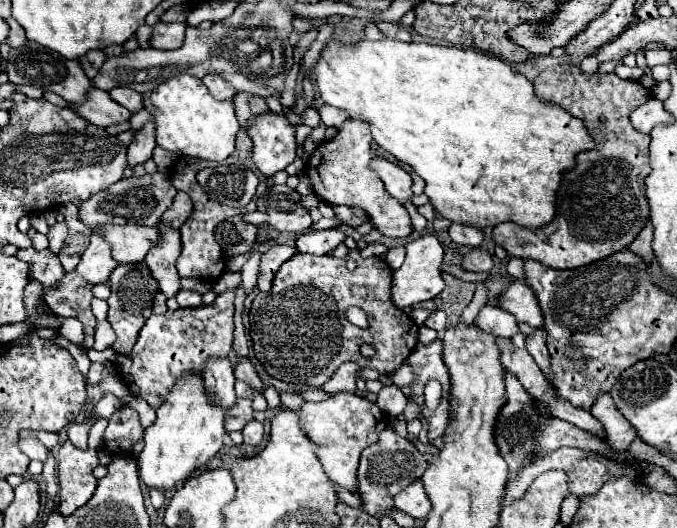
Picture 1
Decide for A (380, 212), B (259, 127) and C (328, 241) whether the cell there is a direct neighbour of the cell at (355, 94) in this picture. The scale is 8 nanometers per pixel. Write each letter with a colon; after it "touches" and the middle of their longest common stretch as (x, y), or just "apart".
A: touches (365, 123)
B: apart
C: apart

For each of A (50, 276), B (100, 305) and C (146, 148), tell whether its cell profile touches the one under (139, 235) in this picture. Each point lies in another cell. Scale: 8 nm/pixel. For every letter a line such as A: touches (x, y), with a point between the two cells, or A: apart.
A: apart
B: apart
C: apart

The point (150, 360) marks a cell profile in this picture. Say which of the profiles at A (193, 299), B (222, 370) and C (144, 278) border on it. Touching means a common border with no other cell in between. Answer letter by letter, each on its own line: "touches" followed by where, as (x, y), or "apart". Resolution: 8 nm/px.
A: touches (192, 306)
B: touches (208, 359)
C: touches (136, 339)

